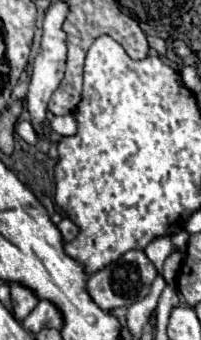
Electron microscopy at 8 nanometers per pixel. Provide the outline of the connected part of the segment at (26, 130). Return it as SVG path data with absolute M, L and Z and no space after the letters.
M21 121L21 123L17 125L17 135L19 135L23 141L27 141L29 145L35 145L35 143L37 143L35 131L33 131L33 127L31 127L29 121Z

